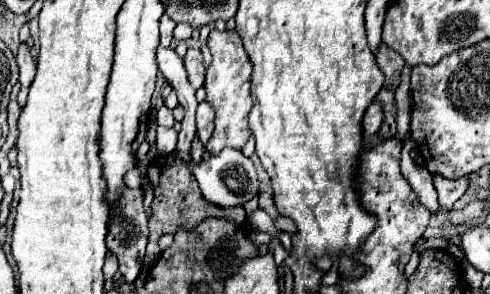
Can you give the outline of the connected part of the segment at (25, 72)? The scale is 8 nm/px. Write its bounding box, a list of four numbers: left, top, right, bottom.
[16,43,36,107]

